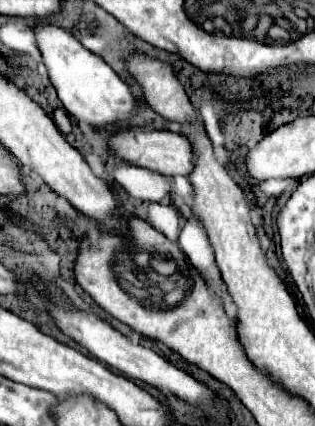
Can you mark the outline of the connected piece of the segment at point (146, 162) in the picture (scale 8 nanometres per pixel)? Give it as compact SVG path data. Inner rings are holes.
M139 127L123 129L109 139L109 147L121 159L125 159L133 165L157 171L161 175L183 175L183 177L187 177L187 175L191 175L191 171L195 167L195 151L193 151L191 141L185 135L171 133L171 131L141 131Z

